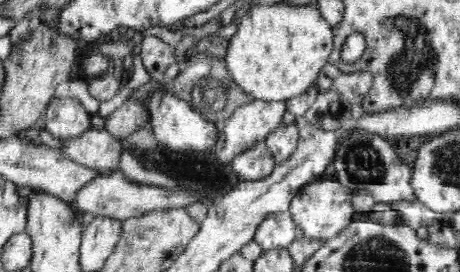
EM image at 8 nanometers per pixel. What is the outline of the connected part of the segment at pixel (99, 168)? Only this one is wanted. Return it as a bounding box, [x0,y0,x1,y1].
[62,128,121,176]

